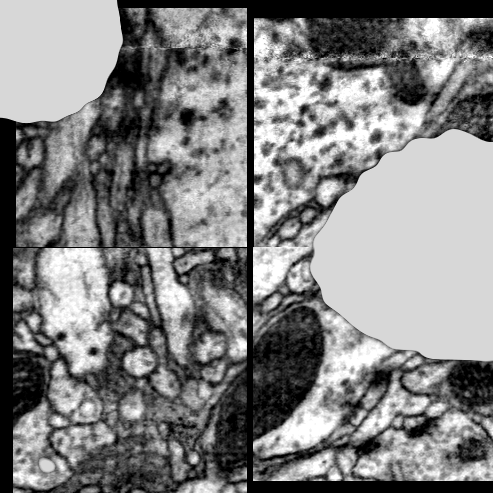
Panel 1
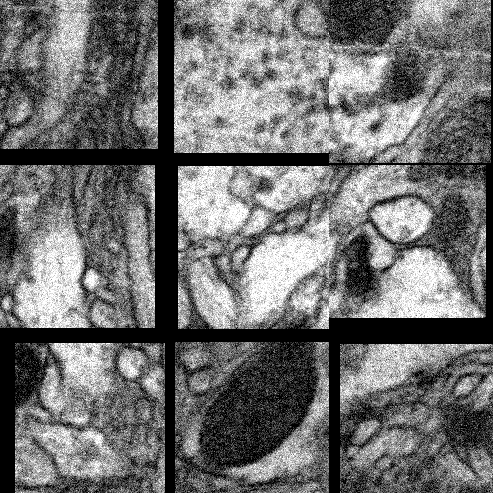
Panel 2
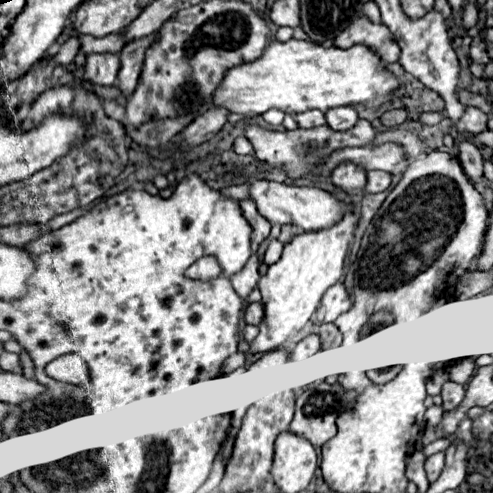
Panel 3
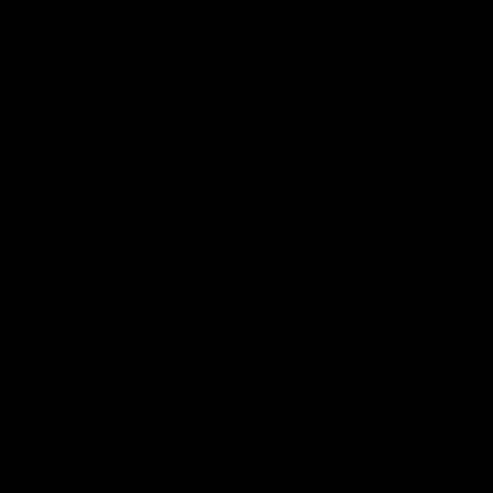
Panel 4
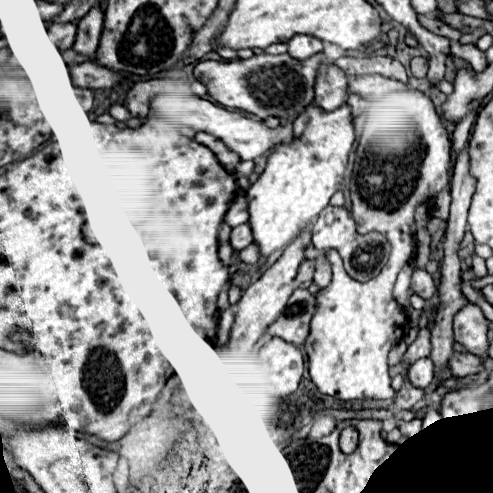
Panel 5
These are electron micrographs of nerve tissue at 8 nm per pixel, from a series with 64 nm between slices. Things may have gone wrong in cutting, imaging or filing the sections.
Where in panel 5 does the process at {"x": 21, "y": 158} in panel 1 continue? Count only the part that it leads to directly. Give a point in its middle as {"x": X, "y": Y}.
{"x": 62, "y": 37}

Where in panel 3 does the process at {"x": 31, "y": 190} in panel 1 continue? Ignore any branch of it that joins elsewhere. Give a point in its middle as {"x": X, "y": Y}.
{"x": 133, "y": 55}

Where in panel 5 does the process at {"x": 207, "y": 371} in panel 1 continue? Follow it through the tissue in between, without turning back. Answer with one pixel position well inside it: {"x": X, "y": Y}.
{"x": 358, "y": 104}

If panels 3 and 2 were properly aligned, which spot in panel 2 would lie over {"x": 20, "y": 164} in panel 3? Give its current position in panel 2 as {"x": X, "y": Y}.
{"x": 82, "y": 5}

